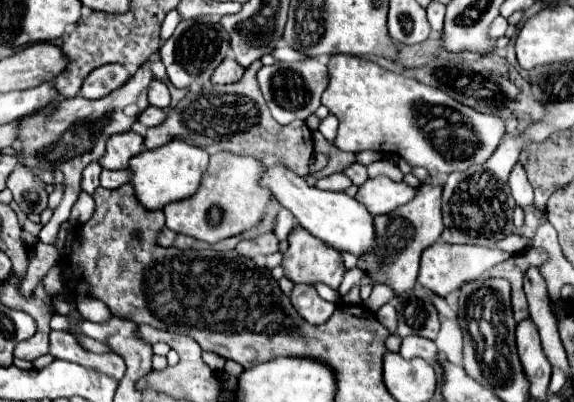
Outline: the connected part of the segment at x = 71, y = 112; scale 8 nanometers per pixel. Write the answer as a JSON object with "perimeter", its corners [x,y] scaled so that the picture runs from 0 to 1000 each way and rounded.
{"perimeter":[[[251,157],[213,221],[206,221],[178,246],[167,246],[167,251],[157,251],[146,241],[111,246],[108,256],[101,256],[101,271],[94,271],[94,281],[87,281],[87,291],[80,291],[77,281],[63,281],[59,291],[42,291],[31,306],[28,346],[38,351],[38,366],[31,376],[35,405],[42,415],[49,415],[52,425],[56,420],[66,420],[66,425],[91,420],[91,425],[111,430],[111,490],[108,490],[105,510],[98,515],[87,555],[77,560],[70,575],[73,604],[94,604],[101,590],[105,560],[111,550],[118,550],[122,520],[139,485],[139,445],[143,445],[146,415],[178,391],[188,341],[195,341],[202,331],[226,326],[230,306],[258,266],[254,221],[265,197],[268,197],[268,187],[258,182],[258,157]]]}

